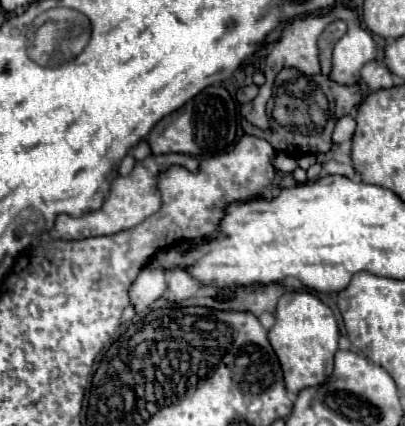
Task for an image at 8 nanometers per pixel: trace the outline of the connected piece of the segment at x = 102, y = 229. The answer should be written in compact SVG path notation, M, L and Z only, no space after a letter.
M167 153L167 155L149 155L143 161L137 161L133 171L125 177L117 175L111 183L109 197L105 199L103 207L93 213L85 213L83 217L69 217L69 215L59 215L55 219L53 229L49 235L53 239L85 239L85 237L97 237L97 235L113 235L119 231L127 231L135 225L139 225L143 219L159 211L161 207L161 195L157 191L157 175L171 167L171 165L183 165L183 167L199 167L199 161L191 155L179 155L179 153Z

